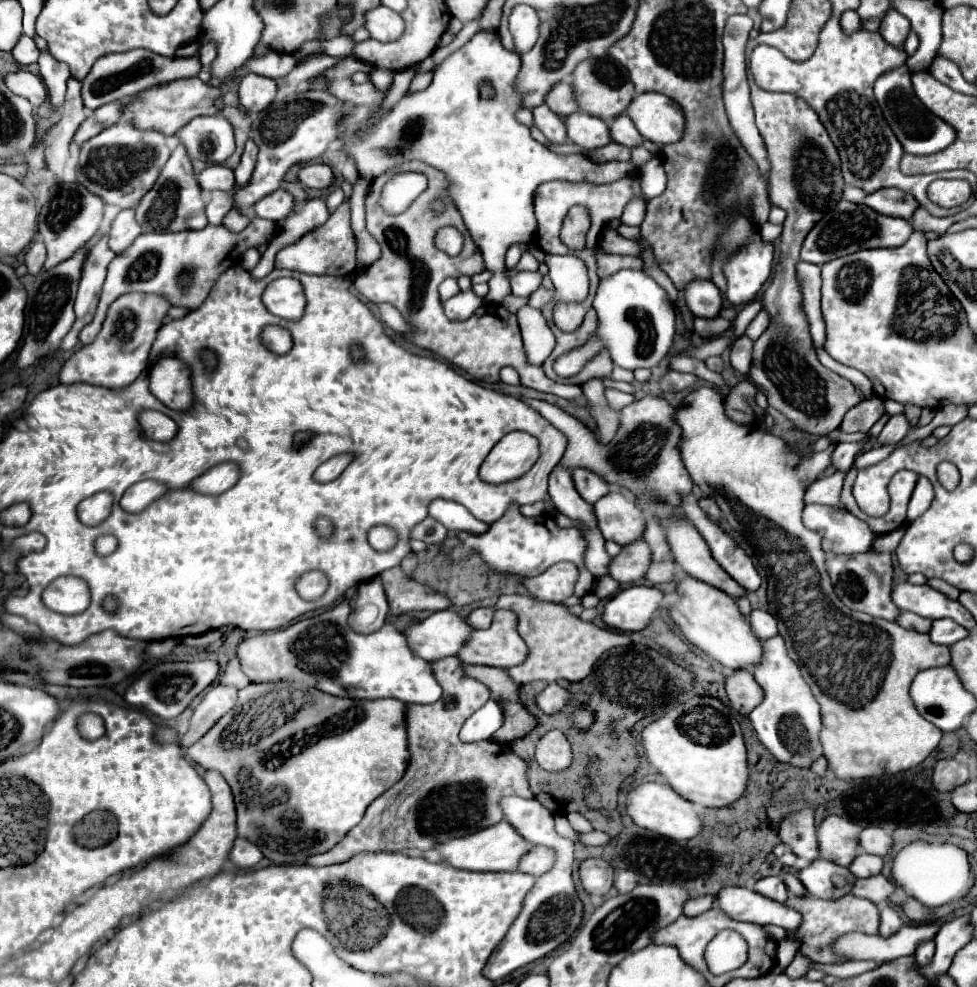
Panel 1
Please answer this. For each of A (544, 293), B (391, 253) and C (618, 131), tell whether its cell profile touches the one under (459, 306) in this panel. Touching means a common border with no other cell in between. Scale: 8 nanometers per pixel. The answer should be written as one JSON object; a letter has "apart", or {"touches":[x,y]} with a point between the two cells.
{"A":"apart","B":{"touches":[459,320]},"C":"apart"}

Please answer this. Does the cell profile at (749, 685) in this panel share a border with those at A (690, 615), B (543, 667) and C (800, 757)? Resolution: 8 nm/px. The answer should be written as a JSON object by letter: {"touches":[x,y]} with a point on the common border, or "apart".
{"A":{"touches":[739,669]},"B":"apart","C":{"touches":[760,687]}}

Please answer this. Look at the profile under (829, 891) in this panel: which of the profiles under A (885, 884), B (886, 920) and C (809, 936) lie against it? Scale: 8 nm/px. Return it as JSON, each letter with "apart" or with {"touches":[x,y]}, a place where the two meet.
{"A":{"touches":[853,885]},"B":"apart","C":{"touches":[828,900]}}

